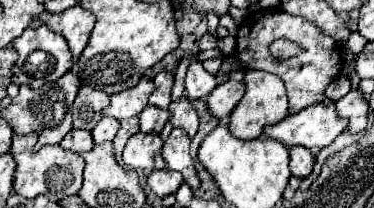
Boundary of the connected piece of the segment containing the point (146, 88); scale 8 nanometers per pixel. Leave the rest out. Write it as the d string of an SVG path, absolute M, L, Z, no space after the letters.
M143 75L143 77L139 79L139 85L131 87L131 89L125 89L125 91L121 91L121 93L111 95L111 103L109 103L109 107L103 111L103 115L113 117L113 119L117 119L117 121L129 119L129 117L133 117L133 115L139 115L139 113L145 109L147 99L149 99L149 95L153 93L153 89L155 89L155 87L153 87L151 77L149 77L149 75Z

